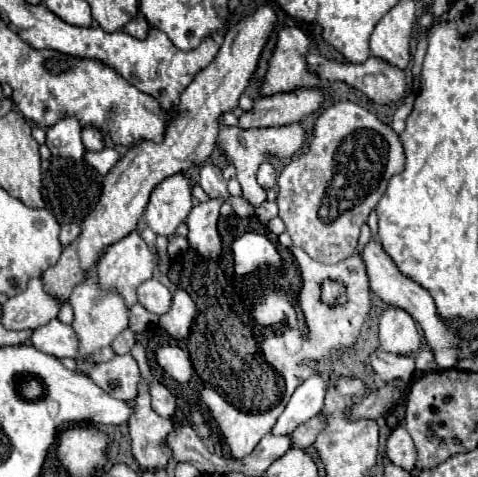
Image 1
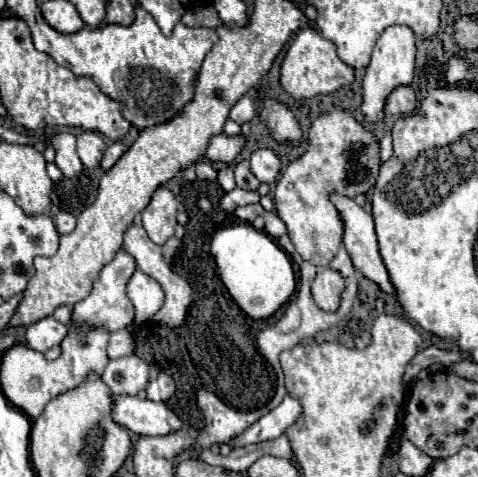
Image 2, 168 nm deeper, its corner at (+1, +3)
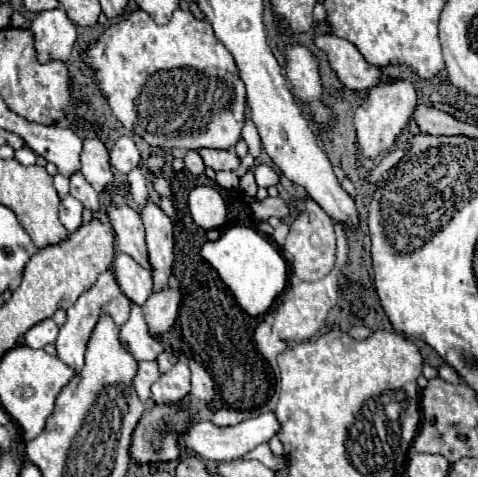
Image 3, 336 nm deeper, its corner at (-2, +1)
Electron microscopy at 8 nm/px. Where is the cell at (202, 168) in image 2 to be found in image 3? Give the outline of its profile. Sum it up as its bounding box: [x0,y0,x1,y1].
[184,150,206,174]

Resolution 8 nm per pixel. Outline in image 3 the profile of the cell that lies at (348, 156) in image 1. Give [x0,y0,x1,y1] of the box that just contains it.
[284,200,336,280]

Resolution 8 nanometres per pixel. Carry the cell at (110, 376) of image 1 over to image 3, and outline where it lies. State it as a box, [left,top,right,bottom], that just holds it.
[134,362,160,402]

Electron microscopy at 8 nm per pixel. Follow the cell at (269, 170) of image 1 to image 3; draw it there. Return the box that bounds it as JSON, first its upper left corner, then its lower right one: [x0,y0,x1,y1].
[252,164,280,188]

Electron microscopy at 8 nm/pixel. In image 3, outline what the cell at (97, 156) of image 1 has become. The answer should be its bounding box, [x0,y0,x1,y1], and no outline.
[110,136,140,174]

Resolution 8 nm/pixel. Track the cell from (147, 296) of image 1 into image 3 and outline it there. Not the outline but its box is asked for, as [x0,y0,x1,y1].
[114,254,154,306]

